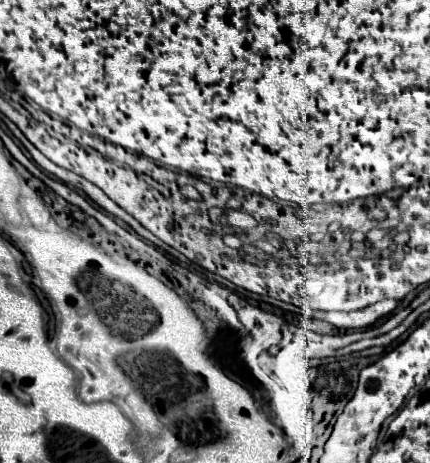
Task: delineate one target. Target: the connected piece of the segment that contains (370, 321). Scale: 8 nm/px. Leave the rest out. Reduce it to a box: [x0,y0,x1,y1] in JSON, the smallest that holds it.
[318,299,398,329]

